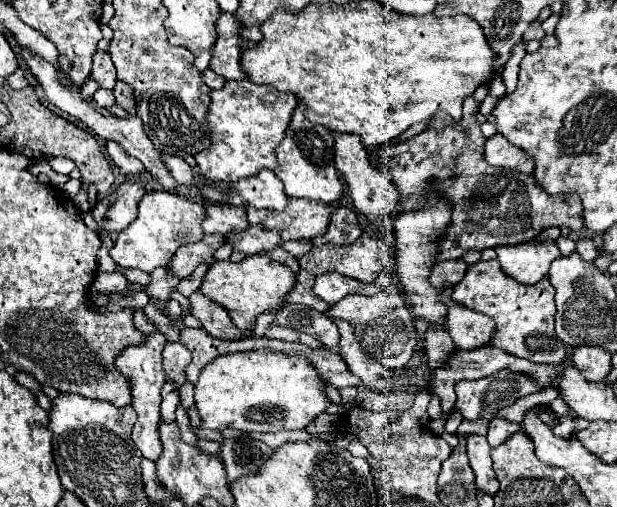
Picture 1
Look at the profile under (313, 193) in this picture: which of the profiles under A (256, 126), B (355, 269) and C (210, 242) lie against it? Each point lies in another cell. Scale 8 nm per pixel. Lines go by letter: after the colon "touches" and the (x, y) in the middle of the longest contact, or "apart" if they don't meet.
A: touches (283, 137)
B: apart
C: apart

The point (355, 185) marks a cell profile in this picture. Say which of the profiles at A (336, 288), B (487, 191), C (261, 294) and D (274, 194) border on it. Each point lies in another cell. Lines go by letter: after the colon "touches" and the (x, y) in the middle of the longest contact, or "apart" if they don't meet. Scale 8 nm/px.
A: apart
B: touches (395, 186)
C: apart
D: apart

